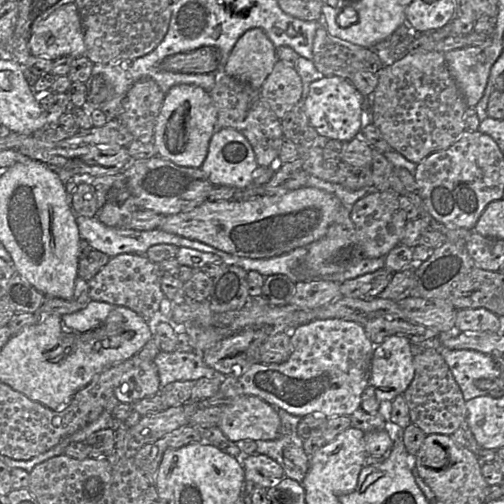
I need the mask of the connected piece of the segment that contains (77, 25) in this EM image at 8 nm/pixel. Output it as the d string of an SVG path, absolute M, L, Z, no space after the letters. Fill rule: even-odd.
M75 2L63 5L48 18L40 22L35 22L32 27L28 46L31 55L44 56L52 60L62 56L72 56L73 58L85 56L84 32Z

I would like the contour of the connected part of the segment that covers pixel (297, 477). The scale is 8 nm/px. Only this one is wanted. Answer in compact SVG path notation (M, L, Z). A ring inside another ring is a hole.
M276 408L281 421L281 434L275 440L259 440L256 454L266 455L279 463L286 478L302 483L308 471L310 457L304 452L303 439L297 433L297 426L303 417L289 414L281 408Z

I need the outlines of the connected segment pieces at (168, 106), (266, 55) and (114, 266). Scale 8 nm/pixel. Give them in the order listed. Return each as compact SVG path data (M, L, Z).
M188 84L173 86L164 96L155 123L152 142L157 149L157 156L177 166L200 168L207 156L210 140L216 132L216 123L217 109L207 91Z
M247 30L232 49L223 72L260 90L278 62L276 47L264 30Z
M120 254L110 258L108 263L88 282L90 288L90 299L109 304L124 306L148 321L158 310L165 295L161 289L162 272L157 263L150 261L146 255Z

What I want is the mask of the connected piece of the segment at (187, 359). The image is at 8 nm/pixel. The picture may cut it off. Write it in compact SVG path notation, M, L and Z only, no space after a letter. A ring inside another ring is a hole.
M160 351L154 359L161 388L176 381L196 381L202 377L212 378L219 372L207 366L203 359L205 351Z

